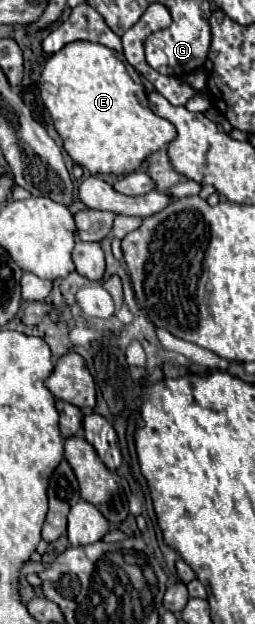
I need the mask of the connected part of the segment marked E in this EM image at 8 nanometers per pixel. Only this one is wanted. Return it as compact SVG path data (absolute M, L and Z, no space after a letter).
M74 41L50 55L44 61L44 69L38 79L38 95L44 109L52 117L52 125L58 131L66 153L74 159L74 163L86 167L94 175L132 173L148 155L162 149L176 137L174 125L168 119L152 113L152 109L148 107L146 91L140 81L136 81L136 77L128 73L128 65L124 65L116 57L116 51L100 43Z

